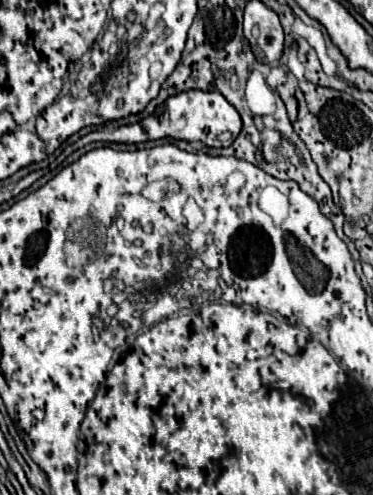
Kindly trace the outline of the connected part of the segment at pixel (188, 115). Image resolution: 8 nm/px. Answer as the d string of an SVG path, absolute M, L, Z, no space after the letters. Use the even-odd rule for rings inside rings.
M189 90L181 92L163 104L163 114L151 114L143 118L139 124L121 126L115 130L99 130L83 136L73 148L81 148L89 142L125 142L125 144L139 144L147 140L159 138L173 138L185 142L201 142L209 148L225 148L235 142L241 132L241 116L239 112L219 94L219 92L203 92L203 90Z

